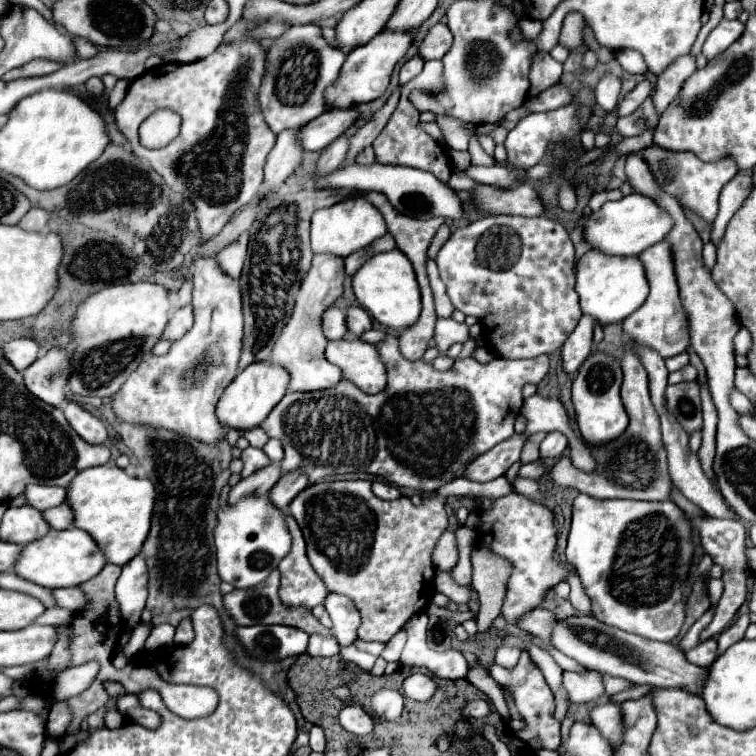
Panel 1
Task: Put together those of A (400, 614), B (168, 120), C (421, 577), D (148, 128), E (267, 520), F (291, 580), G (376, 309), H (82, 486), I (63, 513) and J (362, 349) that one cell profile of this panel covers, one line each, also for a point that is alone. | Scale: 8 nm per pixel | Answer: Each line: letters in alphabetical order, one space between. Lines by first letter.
A C
B D
E
F
G
H
I
J

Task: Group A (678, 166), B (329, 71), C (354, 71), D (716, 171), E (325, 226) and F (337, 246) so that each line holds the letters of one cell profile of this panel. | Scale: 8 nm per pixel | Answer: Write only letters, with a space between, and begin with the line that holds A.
A D
B
C
E F

